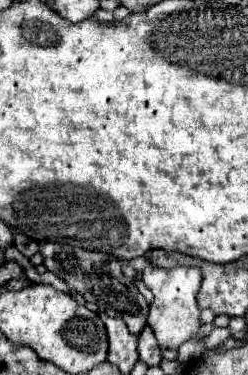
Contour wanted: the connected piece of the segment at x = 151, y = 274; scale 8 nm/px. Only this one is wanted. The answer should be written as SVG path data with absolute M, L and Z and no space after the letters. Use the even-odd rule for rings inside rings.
M148 265L142 273L144 285L154 293L154 301L150 303L148 313L148 325L152 327L156 341L164 349L178 349L184 341L202 341L200 335L200 307L196 301L202 275L196 267L174 267L174 269L160 269L154 265Z

